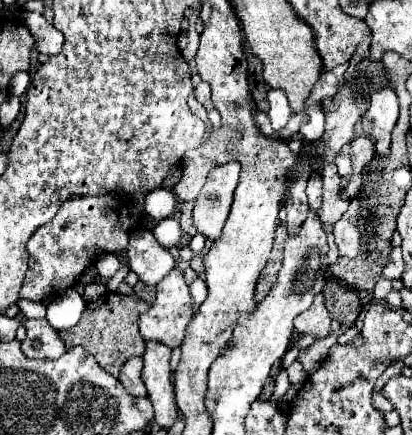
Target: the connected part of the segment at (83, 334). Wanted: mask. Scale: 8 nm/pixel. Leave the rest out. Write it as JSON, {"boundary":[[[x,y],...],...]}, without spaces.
{"boundary":[[[107,292],[103,294],[99,300],[87,304],[81,320],[69,328],[69,330],[61,330],[59,336],[63,338],[67,350],[71,350],[73,346],[83,346],[89,354],[95,356],[97,364],[109,372],[111,376],[119,378],[119,370],[121,366],[135,358],[135,356],[143,356],[145,352],[145,340],[141,338],[139,334],[139,328],[137,328],[137,318],[141,314],[145,314],[149,308],[147,302],[143,302],[139,296],[131,294],[131,296],[125,296],[125,294],[113,294],[113,292]]]}

